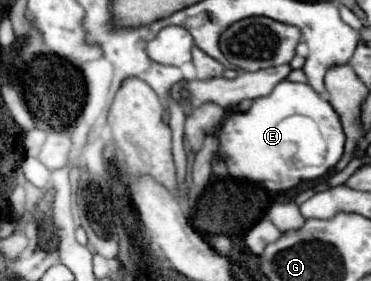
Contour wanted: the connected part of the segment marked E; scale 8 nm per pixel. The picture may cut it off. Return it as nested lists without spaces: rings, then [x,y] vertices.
[[[281,81],[271,95],[259,97],[253,101],[251,109],[245,113],[229,113],[223,119],[223,125],[217,131],[221,147],[229,147],[227,169],[229,173],[237,173],[241,179],[249,179],[261,183],[269,191],[287,191],[295,187],[299,181],[325,177],[343,155],[345,133],[341,127],[341,119],[337,111],[325,101],[309,83],[291,83]]]

